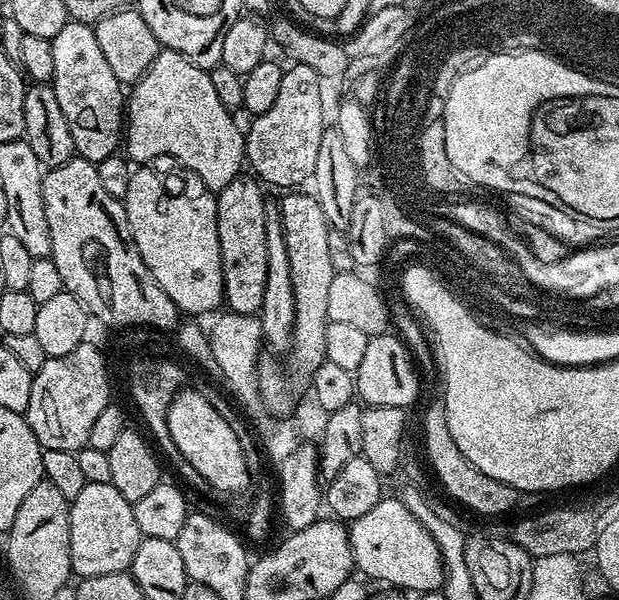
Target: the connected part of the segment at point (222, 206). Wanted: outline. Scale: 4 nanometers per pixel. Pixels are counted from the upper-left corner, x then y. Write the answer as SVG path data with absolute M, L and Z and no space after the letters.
M240 175L229 183L229 187L217 193L223 300L226 308L233 313L258 314L265 295L265 194L262 191L254 176Z

